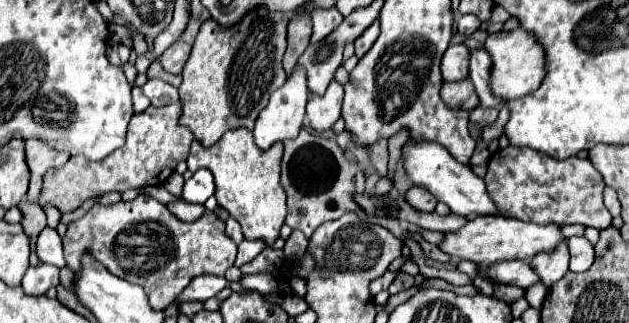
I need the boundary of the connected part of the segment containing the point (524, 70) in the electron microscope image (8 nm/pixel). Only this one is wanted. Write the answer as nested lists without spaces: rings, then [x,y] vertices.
[[[523,27],[503,29],[503,31],[487,37],[485,49],[493,59],[491,89],[495,95],[511,101],[511,99],[519,99],[519,97],[535,91],[543,83],[543,75],[547,71],[545,69],[545,51],[543,51],[543,45],[537,43],[535,35],[531,35],[531,31],[523,31]]]

